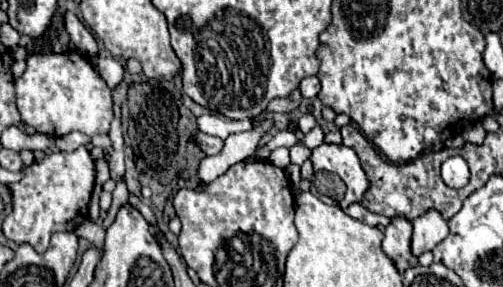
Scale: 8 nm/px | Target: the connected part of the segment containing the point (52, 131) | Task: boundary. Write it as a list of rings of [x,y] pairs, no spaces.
[[[78,51],[28,57],[28,67],[16,81],[16,103],[22,123],[50,137],[60,137],[70,131],[80,131],[90,137],[108,133],[114,117],[108,85],[104,85],[104,79]]]

